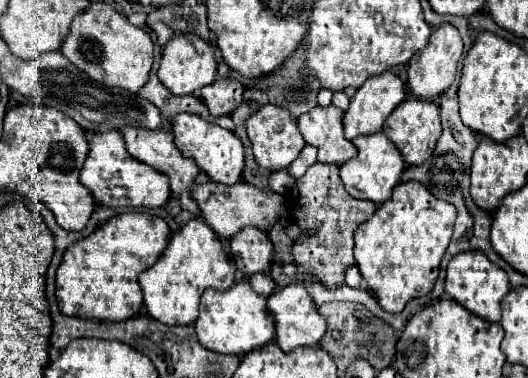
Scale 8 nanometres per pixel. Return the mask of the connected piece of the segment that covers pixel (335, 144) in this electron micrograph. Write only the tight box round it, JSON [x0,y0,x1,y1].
[301,106,357,164]

